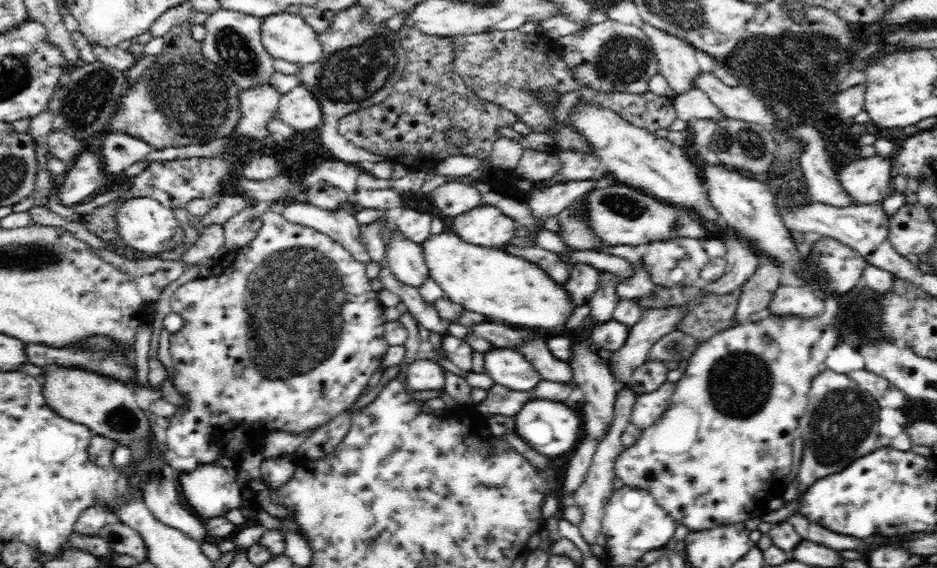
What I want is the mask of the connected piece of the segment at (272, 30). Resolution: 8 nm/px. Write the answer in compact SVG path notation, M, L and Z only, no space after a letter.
M282 12L264 17L260 24L260 41L272 58L292 64L310 64L322 58L317 32L294 13Z

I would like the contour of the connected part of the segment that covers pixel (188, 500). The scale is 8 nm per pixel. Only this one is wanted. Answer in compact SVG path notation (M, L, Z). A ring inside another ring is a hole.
M199 463L192 472L181 472L178 485L185 504L201 519L222 517L228 510L241 507L244 486L240 486L231 471L218 463Z

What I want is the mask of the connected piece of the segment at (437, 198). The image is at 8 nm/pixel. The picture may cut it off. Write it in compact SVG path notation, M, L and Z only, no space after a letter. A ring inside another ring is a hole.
M448 181L434 189L430 195L434 205L443 215L454 217L465 214L466 208L477 208L482 205L478 189L472 185Z

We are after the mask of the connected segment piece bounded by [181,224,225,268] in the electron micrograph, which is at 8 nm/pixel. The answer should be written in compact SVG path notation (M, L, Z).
M214 224L214 226L202 227L202 238L196 242L196 246L189 248L183 255L181 261L184 266L190 268L195 266L197 263L205 263L219 250L220 247L224 246L224 230L223 226Z

